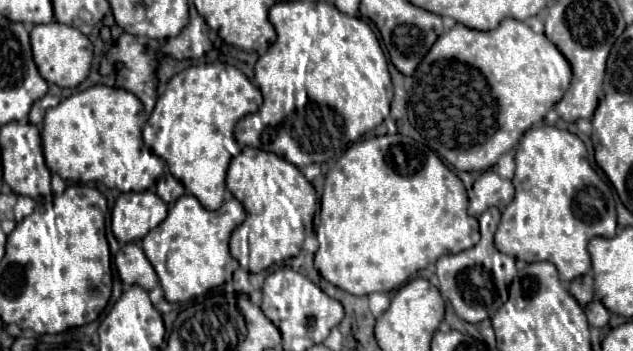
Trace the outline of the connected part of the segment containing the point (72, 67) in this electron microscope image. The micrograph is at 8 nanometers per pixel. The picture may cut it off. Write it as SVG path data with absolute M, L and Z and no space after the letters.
M59 21L35 25L31 31L31 47L37 69L47 83L55 83L59 87L77 87L90 73L93 45L79 29L71 25L63 25Z

